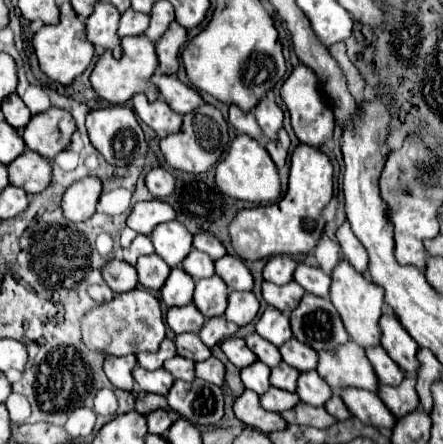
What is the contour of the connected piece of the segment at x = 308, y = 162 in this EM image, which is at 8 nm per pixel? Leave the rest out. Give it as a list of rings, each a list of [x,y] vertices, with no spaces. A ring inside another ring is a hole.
[[[298,145],[292,153],[288,189],[284,197],[266,207],[242,209],[236,213],[230,225],[232,247],[244,261],[258,261],[276,255],[304,255],[310,253],[324,229],[324,219],[320,211],[332,199],[332,163],[330,159],[314,147]]]

